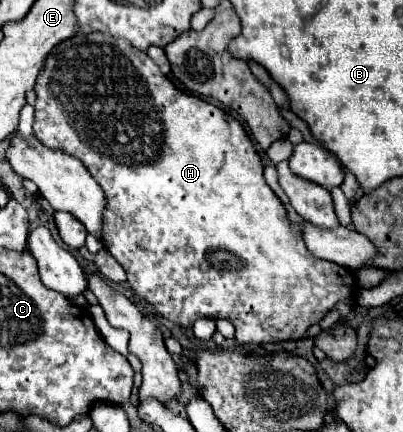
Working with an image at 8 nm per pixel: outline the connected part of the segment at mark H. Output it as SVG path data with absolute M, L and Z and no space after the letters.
M93 31L89 35L77 33L69 41L65 39L63 43L53 47L53 51L47 55L47 61L35 83L35 93L37 93L37 103L35 103L33 133L47 147L55 147L77 157L93 175L93 179L101 185L107 201L103 211L105 231L101 235L101 241L105 249L109 249L109 253L125 267L127 281L131 283L131 287L143 299L155 305L155 309L163 317L181 323L181 327L191 327L201 317L229 319L235 325L235 339L239 343L297 341L307 337L307 329L313 323L321 321L335 307L337 301L353 299L355 277L351 275L351 271L309 253L309 249L301 239L299 229L291 227L283 203L265 183L261 157L251 145L245 127L233 115L225 115L225 111L221 111L219 107L177 89L165 75L161 75L159 67L153 63L153 59L149 59L145 51L137 51L135 47L129 51L129 43L125 39L113 39L113 35L105 35L101 31Z

